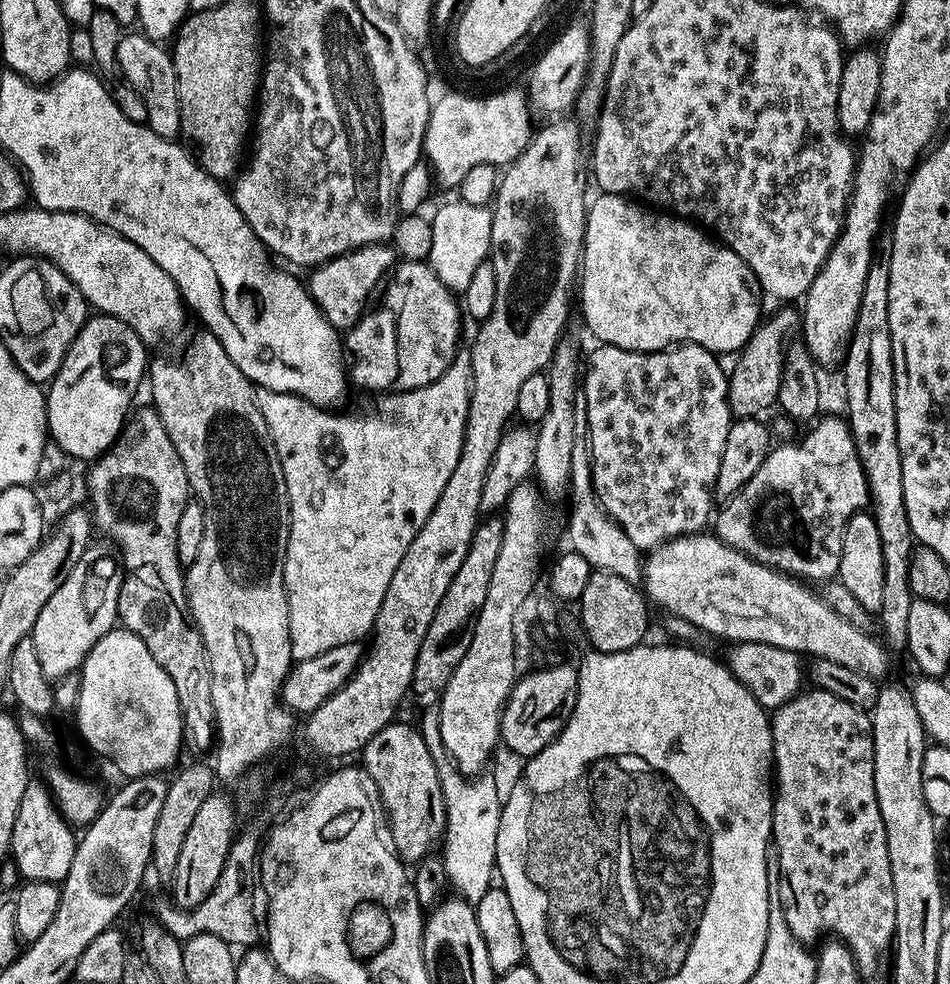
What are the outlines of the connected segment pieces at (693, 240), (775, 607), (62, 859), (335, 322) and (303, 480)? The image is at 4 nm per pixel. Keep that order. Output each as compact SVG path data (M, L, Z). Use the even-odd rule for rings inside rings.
M600 194L597 197L596 201L591 201L588 204L588 217L584 223L582 267L578 272L578 308L580 304L580 312L584 315L584 324L597 336L597 341L600 344L618 346L622 350L630 350L631 352L663 352L673 346L698 344L706 352L739 353L747 340L754 334L757 324L762 319L760 284L754 278L750 266L746 266L746 262L742 262L742 258L738 258L738 254L734 254L734 250L717 242L705 229L693 224L690 220L665 214L660 210L651 212L647 207L641 206L635 199L624 194Z
M715 534L679 536L651 549L642 564L642 588L655 607L657 604L658 607L665 608L665 613L690 622L701 633L709 632L712 636L721 636L728 640L727 642L745 640L782 646L782 650L794 650L808 658L838 662L839 665L866 675L875 682L883 681L883 676L888 672L889 653L877 637L877 641L875 640L872 632L858 630L858 626L850 626L850 622L834 614L834 610L826 606L823 598L817 593L815 596L808 589L811 587L807 583L777 572L767 564L757 564L749 556L744 556L725 544Z
M29 779L26 794L22 794L22 802L18 802L18 818L14 818L12 846L10 849L11 863L15 864L17 873L25 881L50 882L59 885L70 874L70 866L74 863L74 854L78 843L77 833L72 833L47 783Z
M387 243L362 246L353 252L342 254L325 264L318 264L306 276L308 293L314 298L316 307L322 310L325 320L337 330L347 330L355 326L369 307L368 299L372 291L395 269L398 253Z
M468 350L457 351L450 367L434 383L409 392L381 395L380 409L377 412L364 412L361 416L339 416L336 410L320 408L300 396L256 388L258 410L262 410L262 418L266 418L266 426L276 447L288 491L288 545L284 559L284 581L290 606L290 646L293 661L315 658L326 650L334 650L334 646L346 646L346 642L363 641L375 629L376 615L382 606L382 598L386 598L386 586L390 586L390 578L394 578L394 570L398 570L402 554L406 554L410 542L414 542L414 534L418 534L426 518L430 518L430 510L434 510L442 490L446 490L446 482L450 482L450 474L454 474L454 466L458 466L471 397L472 354Z

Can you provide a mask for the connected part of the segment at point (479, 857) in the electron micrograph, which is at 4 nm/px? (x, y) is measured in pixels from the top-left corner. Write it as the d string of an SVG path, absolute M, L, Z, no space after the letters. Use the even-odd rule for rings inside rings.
M432 710L424 716L424 721L418 724L418 730L424 735L426 746L436 763L436 769L440 775L440 785L444 795L444 834L442 837L442 857L444 860L447 883L451 891L459 899L467 900L469 904L475 906L486 894L488 888L493 887L496 870L496 847L498 846L498 826L500 825L500 809L502 807L502 792L496 789L496 780L489 774L481 774L475 778L463 776L448 757L448 752L442 746L442 730L440 729L439 711Z

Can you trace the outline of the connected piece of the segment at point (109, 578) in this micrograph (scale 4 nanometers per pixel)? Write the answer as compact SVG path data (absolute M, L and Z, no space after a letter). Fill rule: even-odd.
M100 542L104 544L89 543L88 549L82 554L82 558L78 558L78 562L74 562L74 570L70 570L70 574L66 574L66 582L62 582L62 586L58 586L58 590L54 590L54 595L46 601L46 606L42 606L41 612L38 614L38 622L34 622L34 630L30 639L34 642L34 650L38 653L38 663L42 666L42 674L46 674L49 682L58 682L62 678L66 678L66 674L71 672L79 672L81 666L84 665L86 654L90 654L90 650L94 650L94 642L98 642L98 638L105 636L107 632L112 631L118 624L118 594L122 590L122 582L124 574L122 565L118 559L117 553L114 551L113 545L108 542Z

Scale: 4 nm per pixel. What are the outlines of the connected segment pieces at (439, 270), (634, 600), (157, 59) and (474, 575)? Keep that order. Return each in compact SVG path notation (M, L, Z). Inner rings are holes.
M456 198L453 204L444 204L436 213L431 213L432 245L427 263L432 265L434 274L452 289L462 294L474 278L474 270L489 259L492 247L492 210L488 206L470 206L466 201Z
M593 571L590 582L586 582L586 590L582 590L582 598L578 601L578 615L584 633L597 653L611 654L636 648L645 643L648 632L649 601L645 593L636 584L626 582L626 578L618 578L618 574Z
M139 30L125 32L128 33L116 44L116 64L120 67L125 82L136 91L136 96L144 107L149 133L162 137L166 142L175 141L180 136L180 103L172 53L163 43L151 40Z
M489 515L477 523L470 548L466 550L466 558L462 566L458 566L458 574L454 574L454 582L450 582L450 590L446 590L442 602L438 602L438 610L434 610L434 622L430 622L430 630L426 630L426 638L422 638L422 646L418 650L418 662L414 662L412 688L415 691L433 692L433 694L443 692L458 662L462 662L466 650L470 650L472 631L482 610L482 602L486 602L490 574L494 574L494 562L498 562L498 550L502 550L503 533L504 521L499 515Z

